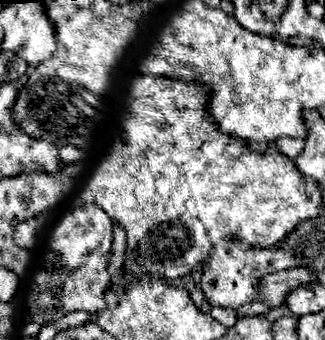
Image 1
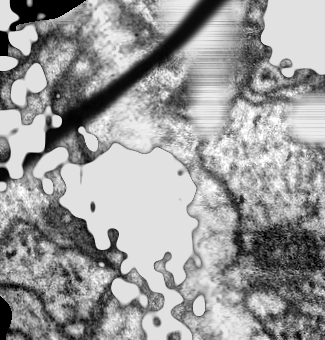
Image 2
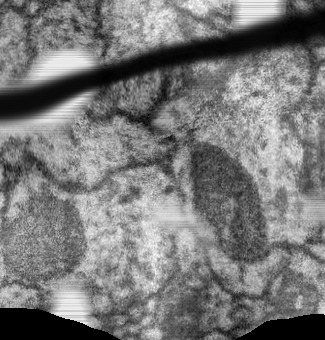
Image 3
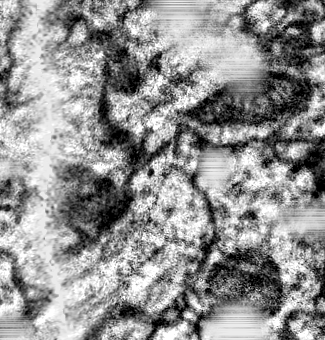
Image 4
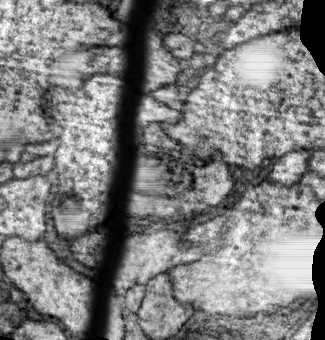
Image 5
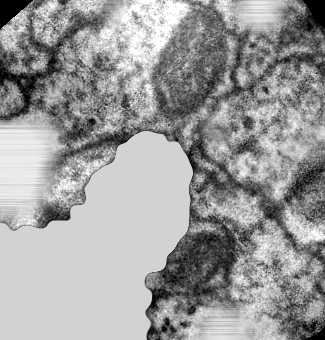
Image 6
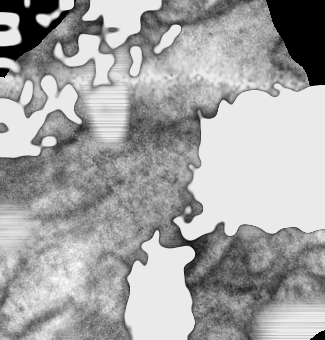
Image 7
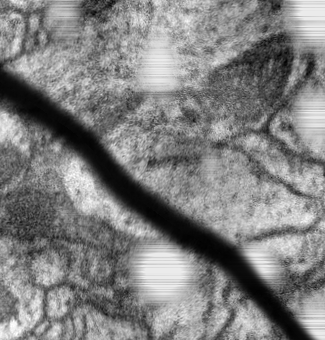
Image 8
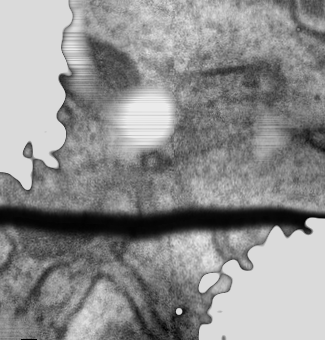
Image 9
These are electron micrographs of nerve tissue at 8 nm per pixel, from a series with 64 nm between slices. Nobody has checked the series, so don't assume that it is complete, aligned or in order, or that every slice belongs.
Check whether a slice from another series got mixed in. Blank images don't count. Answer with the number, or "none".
5

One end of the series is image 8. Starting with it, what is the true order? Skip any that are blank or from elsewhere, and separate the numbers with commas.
8, 7, 1, 9, 6, 3, 4, 2

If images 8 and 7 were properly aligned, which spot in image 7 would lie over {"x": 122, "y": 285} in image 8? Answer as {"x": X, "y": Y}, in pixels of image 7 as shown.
{"x": 242, "y": 282}

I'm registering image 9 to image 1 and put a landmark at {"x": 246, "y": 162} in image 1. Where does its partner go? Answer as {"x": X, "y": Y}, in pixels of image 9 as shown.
{"x": 285, "y": 156}

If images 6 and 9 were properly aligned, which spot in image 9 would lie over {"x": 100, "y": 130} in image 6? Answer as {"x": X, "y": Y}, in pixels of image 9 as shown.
{"x": 205, "y": 67}

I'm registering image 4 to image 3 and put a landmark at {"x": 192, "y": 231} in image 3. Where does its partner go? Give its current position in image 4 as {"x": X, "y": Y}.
{"x": 277, "y": 142}

